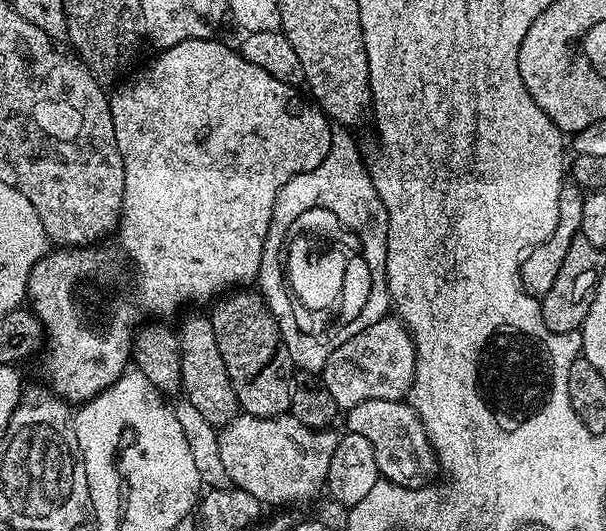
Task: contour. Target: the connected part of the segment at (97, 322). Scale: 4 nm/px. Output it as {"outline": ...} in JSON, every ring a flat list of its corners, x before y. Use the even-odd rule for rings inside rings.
{"outline":[[217,38,193,39,159,50,158,56,135,79,128,80,123,87,113,88,114,95,112,91,109,96,110,112,114,122,116,145,124,161,122,217,118,220,116,234,113,236,114,243,51,250,43,255,28,277,26,299,34,316,44,328,44,356,46,355,46,375,50,378,49,390,67,404,87,403,92,397,112,386,121,375,127,374,129,367,126,366,131,366,132,363,136,328,143,322,141,319,145,315,174,315,178,307,184,306,185,303,198,303,201,299,210,298,213,300,231,289,253,284,258,277,266,234,272,221,272,205,276,205,276,193,280,193,282,186,294,175,316,169,316,165,320,165,320,161,324,161,328,153,332,127,321,110,299,88,289,87,284,81,276,81,272,73,264,73,264,69,244,61,244,57,235,48,233,51,218,42]]}

